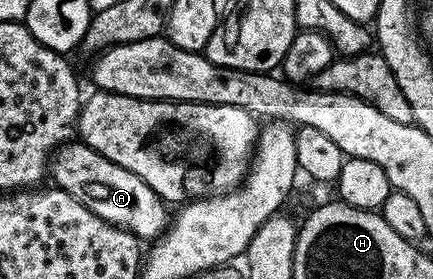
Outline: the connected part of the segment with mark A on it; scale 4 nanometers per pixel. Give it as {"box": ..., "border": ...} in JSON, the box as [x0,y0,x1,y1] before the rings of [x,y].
{"box":[47,141,171,241],"border":[[[70,141],[57,148],[47,171],[57,182],[54,184],[60,190],[71,193],[79,205],[87,205],[87,209],[91,209],[97,217],[103,217],[103,221],[130,231],[142,241],[160,239],[171,222],[170,212],[165,212],[165,200],[160,199],[142,179],[135,177],[135,173],[123,169],[123,165],[115,165],[115,161],[103,157],[86,143]]]}

